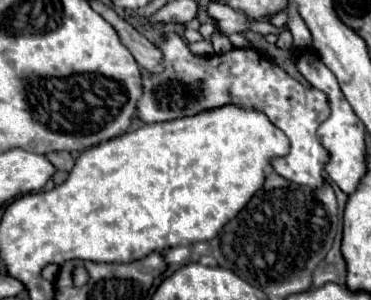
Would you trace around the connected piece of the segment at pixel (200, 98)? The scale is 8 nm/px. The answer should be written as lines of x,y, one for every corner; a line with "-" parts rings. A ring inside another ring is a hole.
175,31
165,33
157,47
163,53
163,71
143,73
143,95
137,101
137,117
143,123
191,117
223,105
251,107
265,113
269,121
285,131
287,139
291,141
289,153
271,161
273,169
287,181
305,187
323,185
323,163
327,163
327,151
317,139
317,127
329,117
329,99
323,91
303,87
281,67
271,63
265,53
255,51
253,47
231,49
223,55
199,57
189,51
187,43

